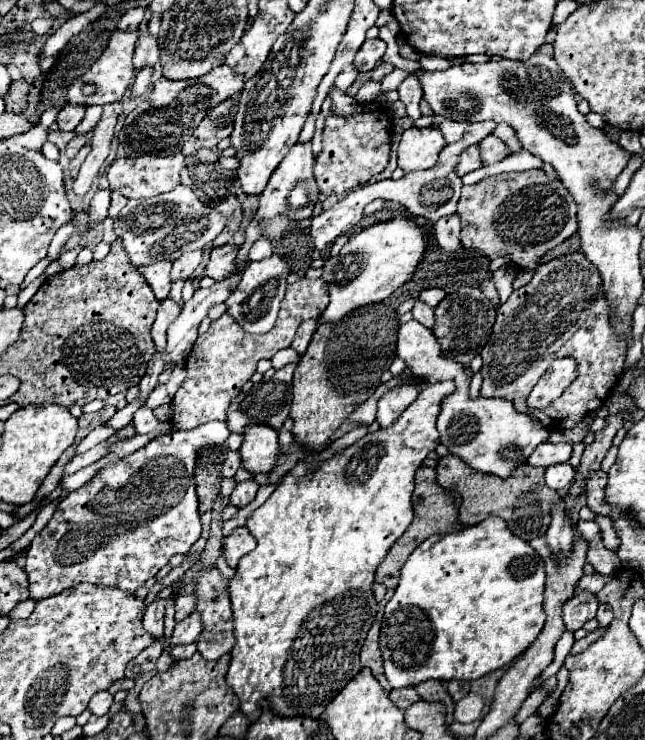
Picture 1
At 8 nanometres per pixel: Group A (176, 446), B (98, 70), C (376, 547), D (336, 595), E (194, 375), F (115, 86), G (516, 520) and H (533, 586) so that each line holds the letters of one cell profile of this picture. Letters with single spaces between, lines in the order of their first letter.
A
B F
C D
E
G
H

